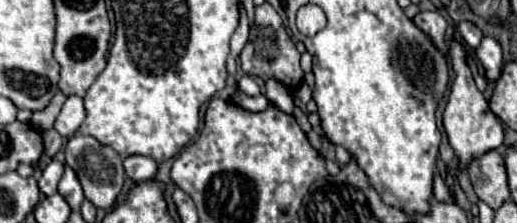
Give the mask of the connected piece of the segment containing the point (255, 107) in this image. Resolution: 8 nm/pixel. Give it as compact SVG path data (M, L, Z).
M238 87L234 89L232 93L232 101L236 101L240 107L244 107L246 111L264 111L268 107L268 99L264 95L258 95L258 97L250 97L250 95L244 95Z

